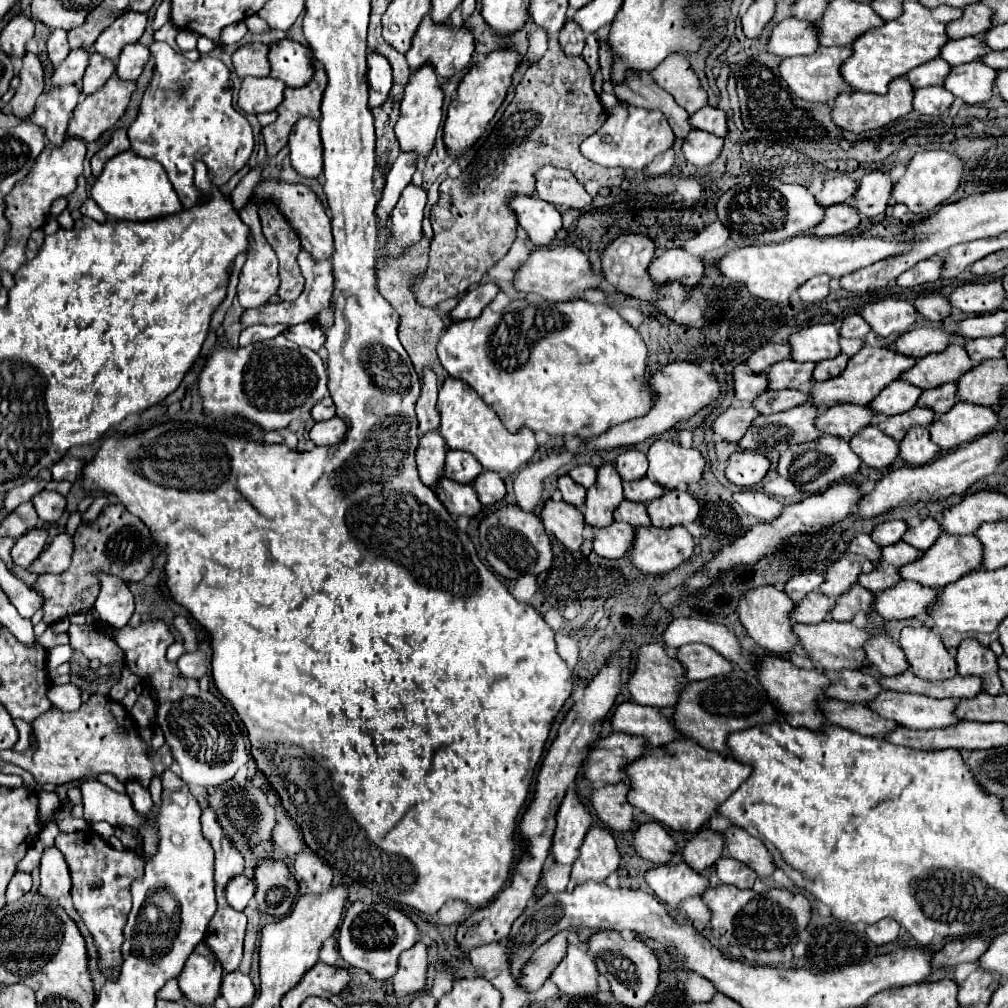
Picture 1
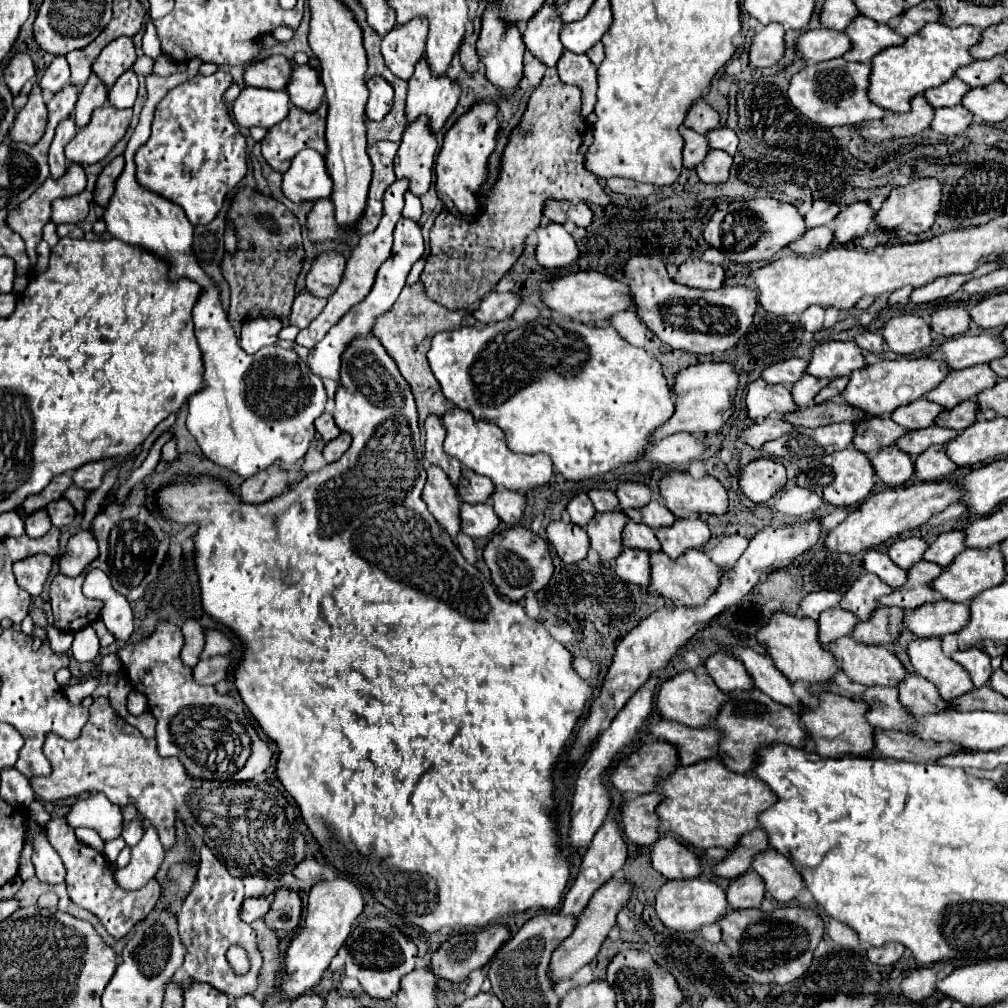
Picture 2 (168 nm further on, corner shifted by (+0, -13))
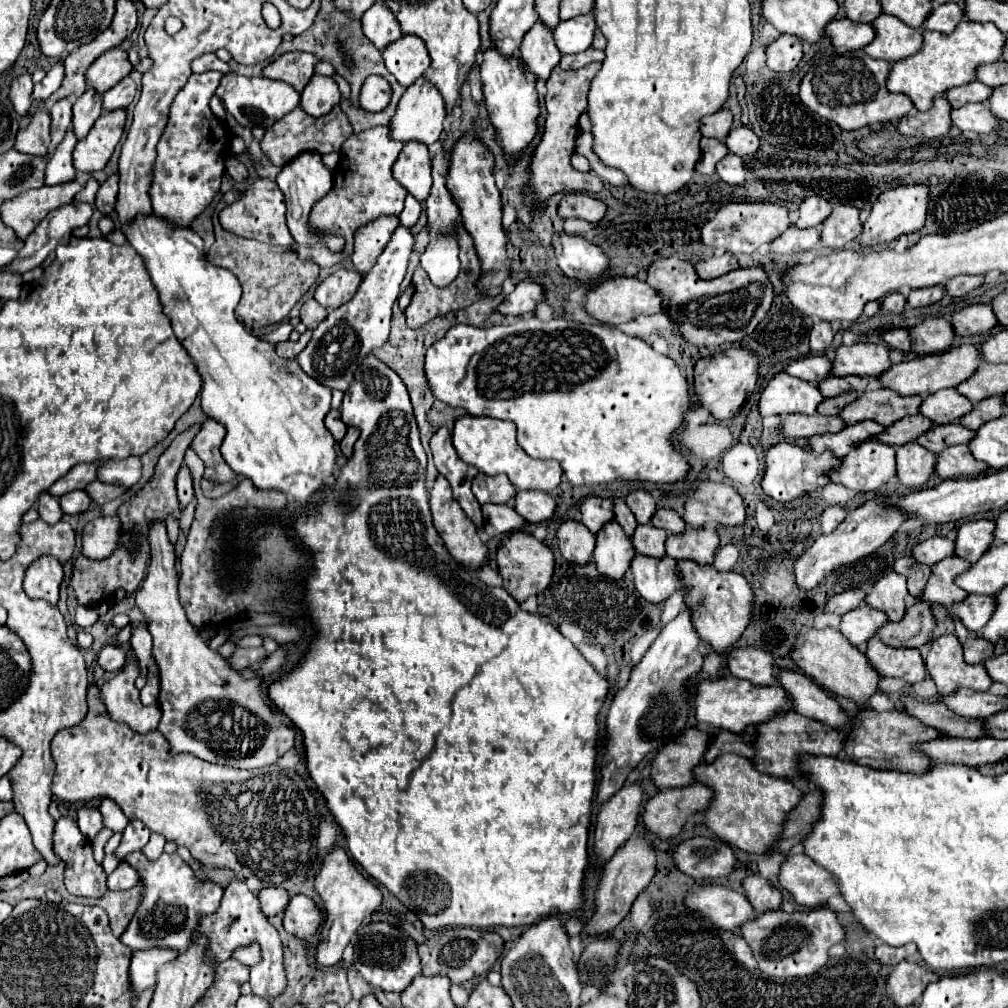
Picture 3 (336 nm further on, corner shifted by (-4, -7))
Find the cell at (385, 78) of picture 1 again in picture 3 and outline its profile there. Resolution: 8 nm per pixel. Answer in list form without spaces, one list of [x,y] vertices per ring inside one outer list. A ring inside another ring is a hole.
[[[370,76],[360,90],[360,106],[368,112],[380,112],[384,106],[388,106],[390,96],[390,84],[380,76]]]

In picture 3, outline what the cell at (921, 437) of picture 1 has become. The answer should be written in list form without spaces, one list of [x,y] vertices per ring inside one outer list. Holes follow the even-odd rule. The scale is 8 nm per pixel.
[[[952,446],[946,448],[936,462],[936,474],[942,480],[954,480],[954,478],[970,478],[988,472],[988,464],[980,464],[970,452],[968,446]]]

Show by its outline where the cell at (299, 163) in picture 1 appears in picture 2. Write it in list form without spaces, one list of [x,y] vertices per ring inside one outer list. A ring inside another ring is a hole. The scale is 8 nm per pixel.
[[[300,150],[282,180],[284,194],[294,200],[320,200],[332,192],[332,180],[326,172],[324,156],[316,150]]]

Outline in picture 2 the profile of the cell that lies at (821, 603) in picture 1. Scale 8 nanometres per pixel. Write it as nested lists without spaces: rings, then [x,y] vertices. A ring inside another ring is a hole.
[[[838,606],[832,610],[824,610],[824,614],[820,614],[818,618],[818,642],[826,644],[826,642],[834,642],[840,636],[850,634],[854,624],[856,624],[856,616]]]

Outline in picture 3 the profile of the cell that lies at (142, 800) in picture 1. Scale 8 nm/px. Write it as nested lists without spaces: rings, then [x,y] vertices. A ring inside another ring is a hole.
[[[130,820],[126,830],[122,832],[122,840],[118,848],[114,850],[114,856],[118,858],[118,862],[124,862],[124,856],[128,856],[128,852],[142,850],[148,844],[148,838],[150,838],[148,826],[138,820]]]

